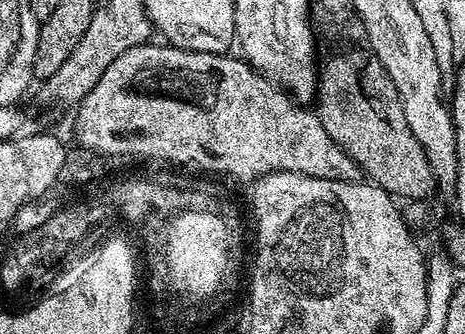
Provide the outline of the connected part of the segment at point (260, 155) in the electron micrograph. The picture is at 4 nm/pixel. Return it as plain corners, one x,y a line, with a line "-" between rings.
150,41
143,45
135,45
135,49
127,49
103,69
103,77
95,81
91,93
83,97
81,102
76,104
77,124
74,125
73,131
77,134
77,143
82,147
89,149
97,147
97,151
106,151
114,155
120,155
122,152
145,152
146,154
165,155
172,159
179,160
197,160
197,163
204,164
205,167
221,168
225,176
237,179
249,179
256,181
263,175
270,175
272,171
286,171
287,173
299,173
307,177
319,177
327,181
347,181
348,183
358,182
362,178
363,172
361,167
349,154
331,137
327,137
327,129
323,129
321,119
308,106
302,105
285,90
284,87
277,86
273,80
268,79
260,71
253,70
244,58
236,57
232,59
232,54
222,53
199,53
198,51
184,51
181,47
171,47
162,45
160,42

